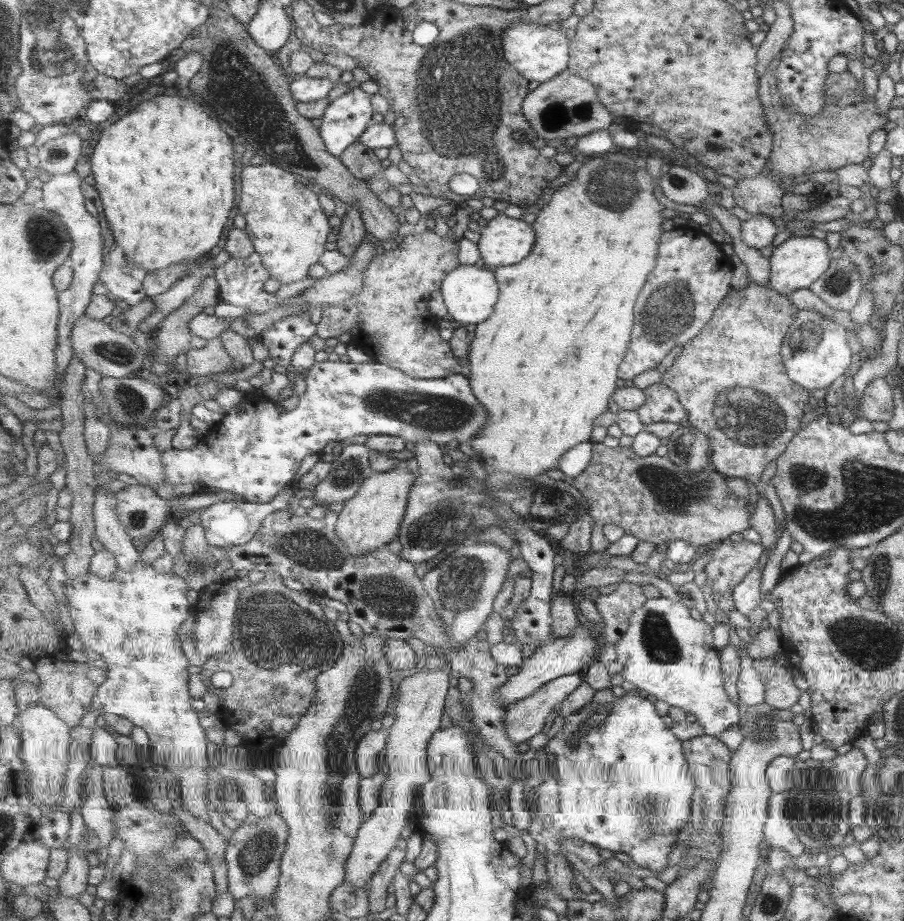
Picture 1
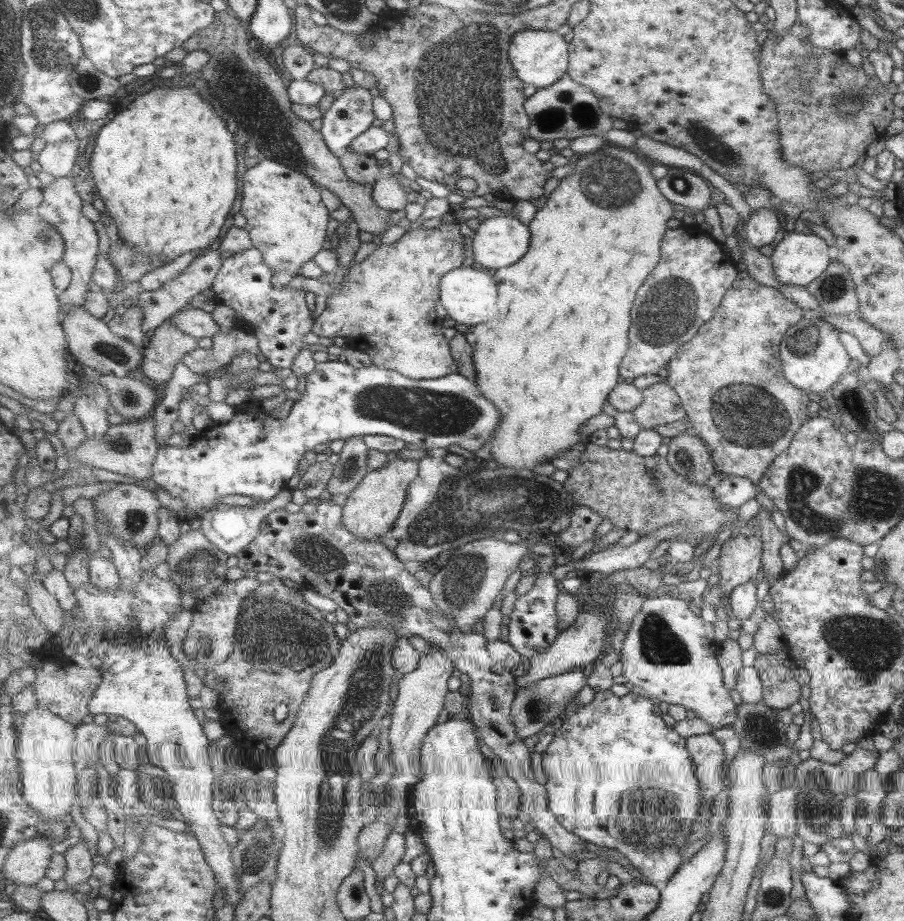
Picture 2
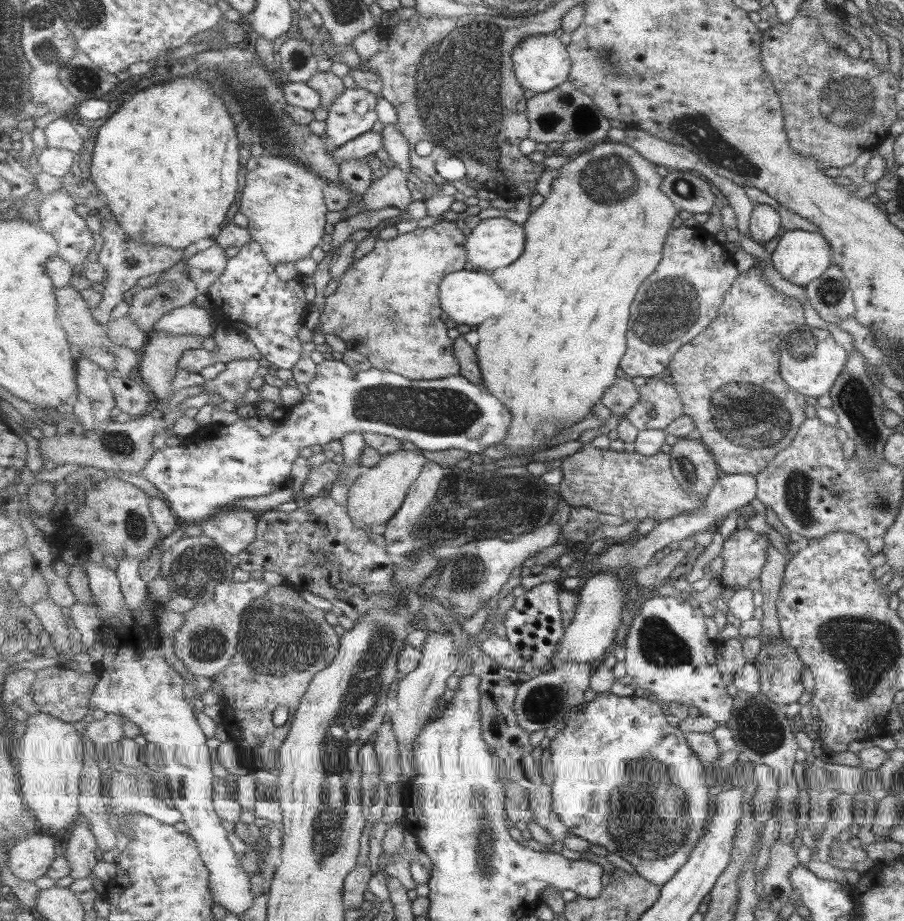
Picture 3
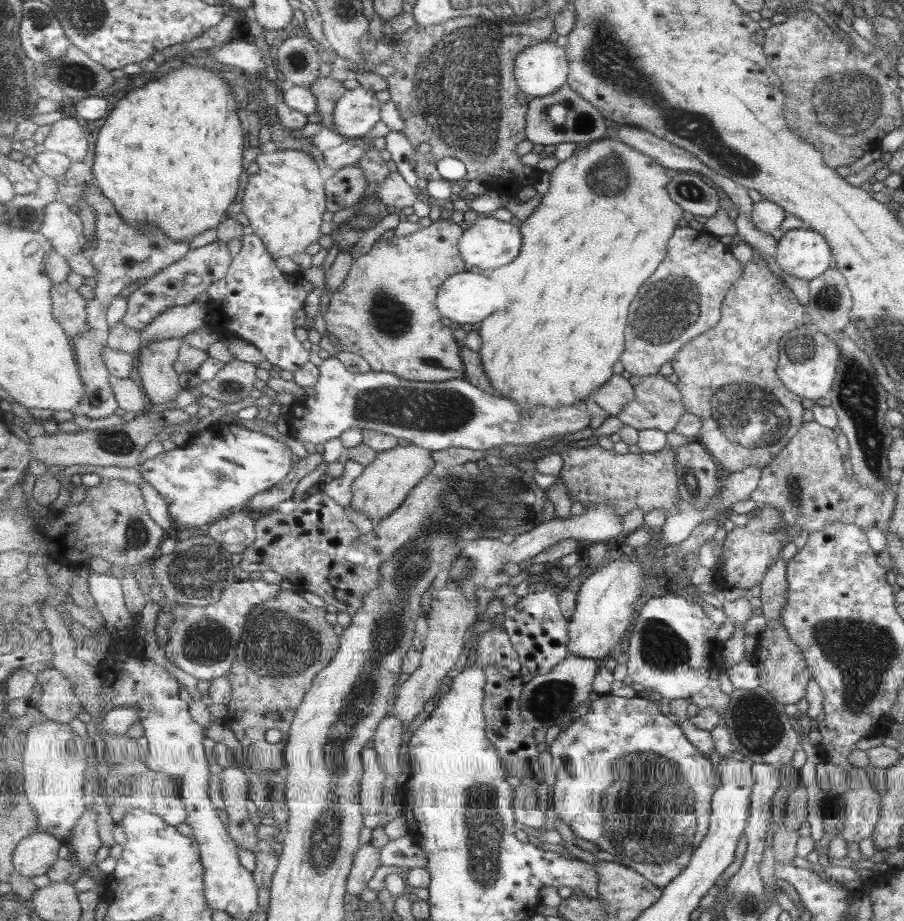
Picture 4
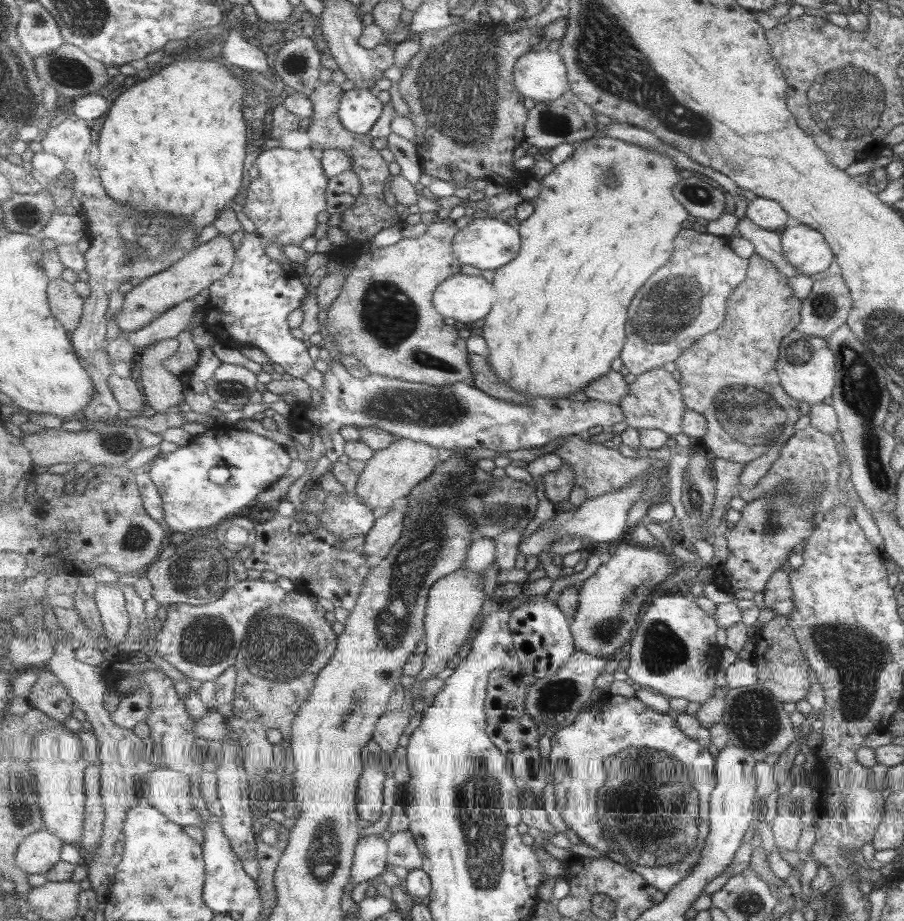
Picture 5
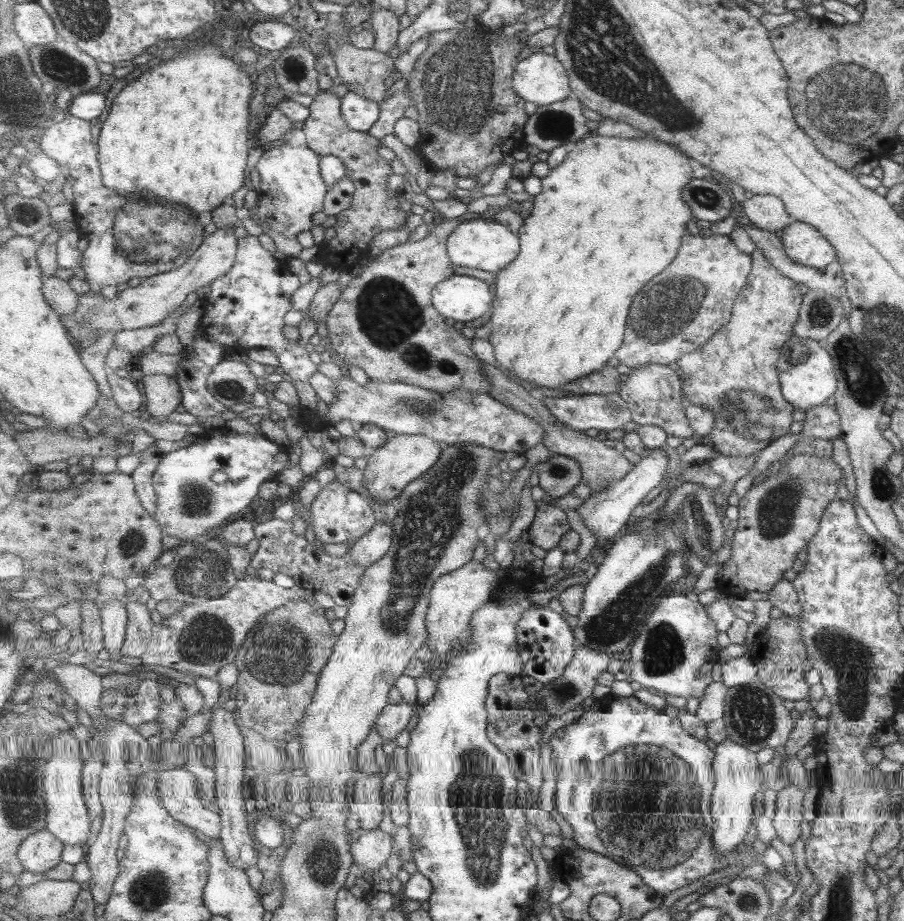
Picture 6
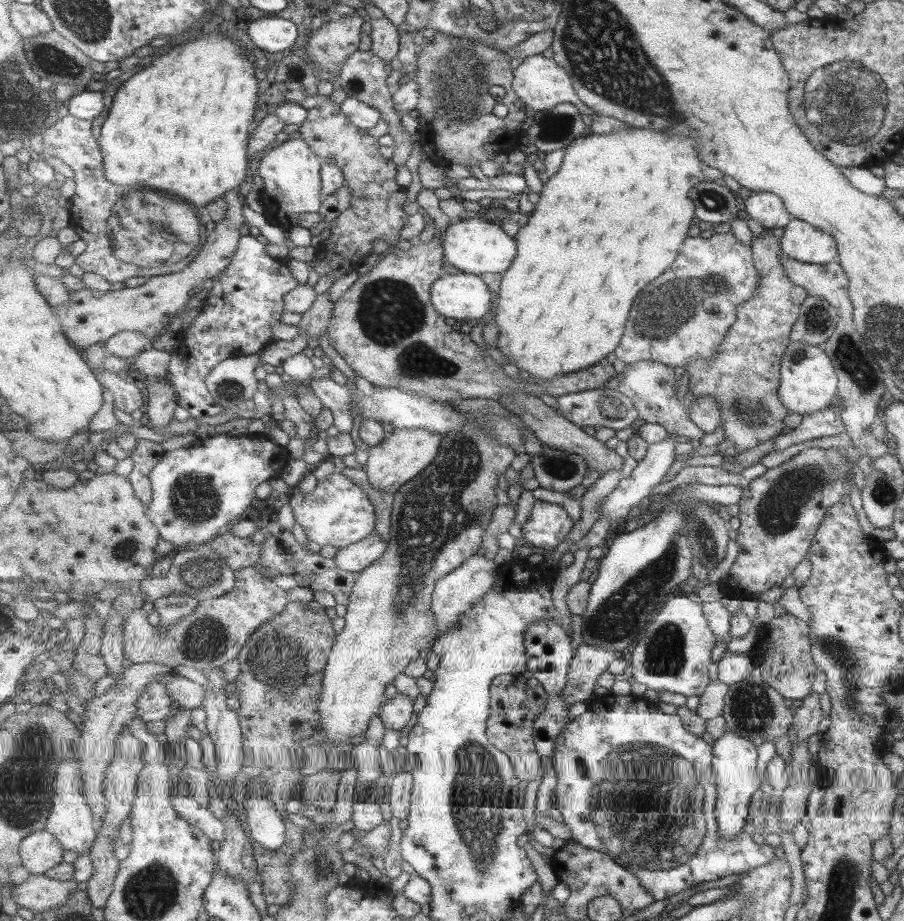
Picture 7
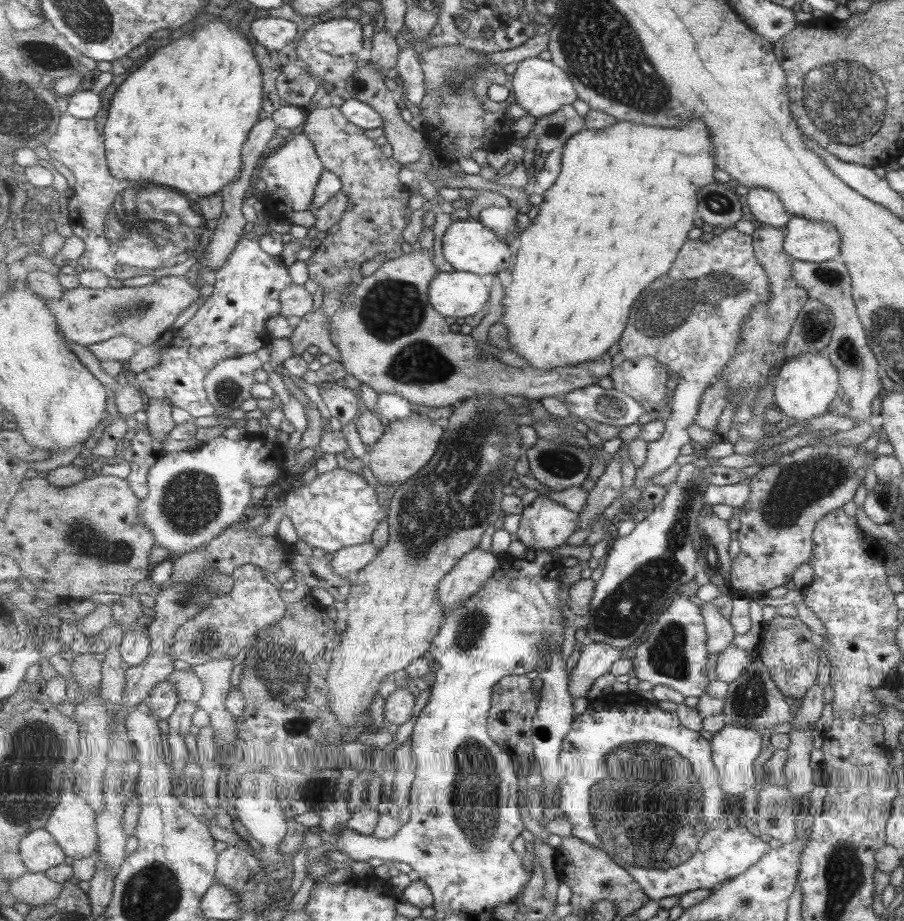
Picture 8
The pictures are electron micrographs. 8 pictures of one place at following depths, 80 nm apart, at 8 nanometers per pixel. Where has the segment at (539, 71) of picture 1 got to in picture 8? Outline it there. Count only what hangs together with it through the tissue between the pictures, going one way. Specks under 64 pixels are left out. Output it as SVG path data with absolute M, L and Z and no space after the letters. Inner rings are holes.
M529 58L518 64L513 74L516 102L536 120L542 116L555 114L568 104L573 104L578 98L572 77L559 65L541 58Z

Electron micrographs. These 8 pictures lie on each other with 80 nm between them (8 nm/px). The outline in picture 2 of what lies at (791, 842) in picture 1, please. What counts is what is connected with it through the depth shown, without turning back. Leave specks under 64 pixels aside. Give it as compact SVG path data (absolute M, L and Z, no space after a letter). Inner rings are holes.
M792 785L783 786L780 793L770 795L768 802L768 826L776 838L791 838L795 832L795 790Z

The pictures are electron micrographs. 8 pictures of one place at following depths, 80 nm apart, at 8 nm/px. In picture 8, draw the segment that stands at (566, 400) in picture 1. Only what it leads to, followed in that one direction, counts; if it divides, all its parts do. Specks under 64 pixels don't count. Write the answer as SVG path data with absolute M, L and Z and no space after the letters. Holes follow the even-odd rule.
M618 120L609 128L599 130L584 128L571 137L563 149L562 173L554 187L543 192L543 202L532 216L531 225L522 231L522 246L515 256L512 271L505 279L502 300L504 312L501 321L507 328L507 340L513 348L513 352L524 357L529 366L546 371L598 359L615 342L622 339L629 324L633 306L640 299L641 294L653 283L653 280L656 282L660 279L659 276L663 276L671 270L671 264L675 262L679 250L689 240L689 232L699 224L697 218L699 190L718 182L715 178L718 166L713 140L707 130L707 124L703 124L701 120L691 120L685 128L653 128L653 126Z

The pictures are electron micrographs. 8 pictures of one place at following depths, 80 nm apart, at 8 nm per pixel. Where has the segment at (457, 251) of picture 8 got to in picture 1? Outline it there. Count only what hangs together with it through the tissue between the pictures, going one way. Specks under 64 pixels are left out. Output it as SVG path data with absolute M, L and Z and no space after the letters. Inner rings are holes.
M497 215L481 229L477 244L480 263L492 269L520 264L533 252L536 242L536 229L531 224Z

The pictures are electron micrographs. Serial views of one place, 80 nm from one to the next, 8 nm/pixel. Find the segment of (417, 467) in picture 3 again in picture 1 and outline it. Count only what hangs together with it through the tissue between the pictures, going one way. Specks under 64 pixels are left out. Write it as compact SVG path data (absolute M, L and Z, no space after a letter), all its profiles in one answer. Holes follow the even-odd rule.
M401 462L389 472L374 473L367 478L358 494L344 503L337 532L341 540L349 545L351 556L363 556L398 538L415 482L416 478L411 470Z

